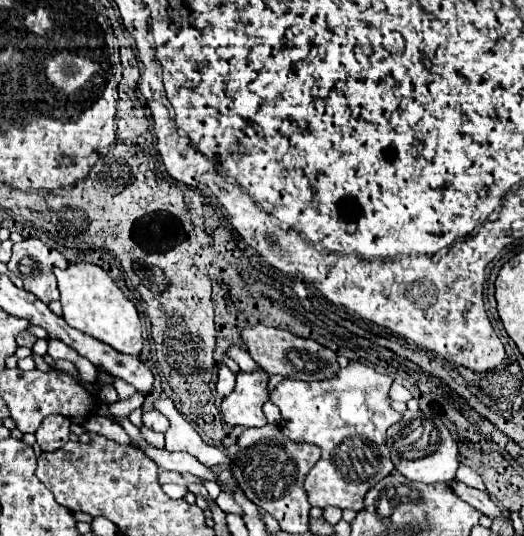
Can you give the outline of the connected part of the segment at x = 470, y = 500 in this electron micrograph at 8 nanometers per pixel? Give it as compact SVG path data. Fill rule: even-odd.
M453 480L453 482L449 482L449 488L463 500L463 502L467 502L467 504L471 504L473 508L477 508L479 512L483 512L485 516L501 516L501 512L499 512L499 508L491 502L491 498L489 498L489 494L487 492L481 492L481 490L475 490L475 488L469 488L467 484L463 484L463 482L459 482L459 480Z

